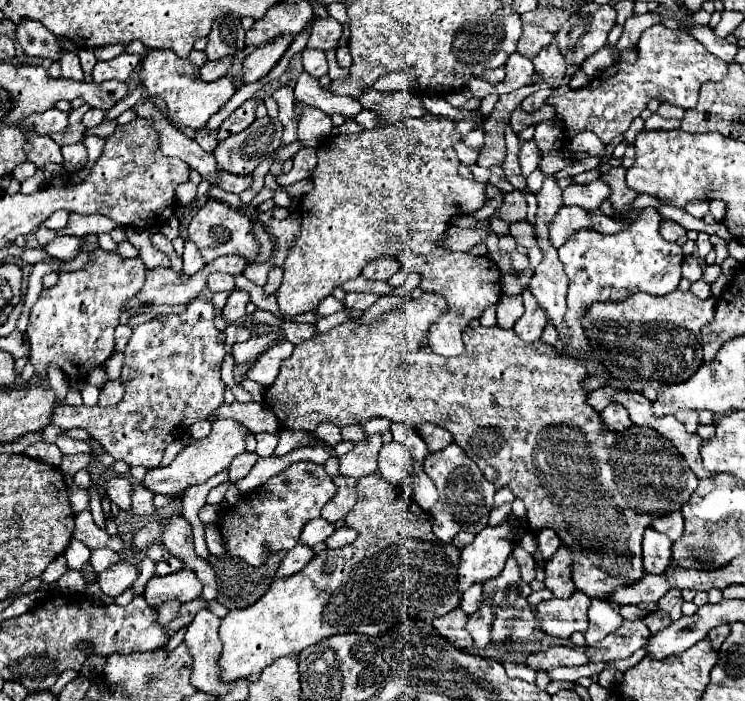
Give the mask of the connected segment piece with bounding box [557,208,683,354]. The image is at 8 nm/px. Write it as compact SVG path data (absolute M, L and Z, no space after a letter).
M645 208L637 222L619 234L601 234L595 230L579 230L575 240L565 242L557 252L569 276L569 296L565 320L571 328L571 346L591 354L593 348L585 338L581 320L593 302L625 300L635 292L649 292L655 296L677 290L681 280L683 252L675 242L665 242L659 234L661 216L655 208Z

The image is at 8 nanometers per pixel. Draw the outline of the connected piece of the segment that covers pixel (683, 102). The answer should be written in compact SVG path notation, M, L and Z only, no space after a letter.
M657 24L657 26L651 26L649 30L645 30L637 44L637 50L639 50L639 56L637 56L635 64L615 62L605 72L601 72L597 78L593 78L587 86L583 86L579 90L569 90L565 94L549 96L545 100L545 104L555 108L555 114L565 132L565 138L573 138L579 132L589 130L589 132L595 132L607 145L617 134L627 132L629 124L647 108L649 100L657 98L659 102L669 102L673 106L693 108L693 106L697 106L701 86L705 82L717 82L727 74L727 62L723 62L721 58L717 58L709 50L705 50L705 46L701 46L701 42L697 42L697 38L693 38L691 34L679 32L679 30L671 30L663 24Z

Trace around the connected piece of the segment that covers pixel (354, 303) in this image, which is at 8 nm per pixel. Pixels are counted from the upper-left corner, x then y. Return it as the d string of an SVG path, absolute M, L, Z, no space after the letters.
M349 292L345 296L345 308L359 312L359 310L367 310L377 300L379 300L377 294L355 294L355 292Z

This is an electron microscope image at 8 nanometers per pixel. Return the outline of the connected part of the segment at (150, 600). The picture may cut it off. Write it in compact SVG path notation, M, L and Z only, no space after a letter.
M183 568L175 574L153 576L147 582L143 596L145 596L147 604L151 604L155 608L155 606L159 606L161 602L167 602L167 600L191 602L191 600L199 598L201 588L203 586L201 586L197 574L193 574L193 570L189 570L189 568Z

